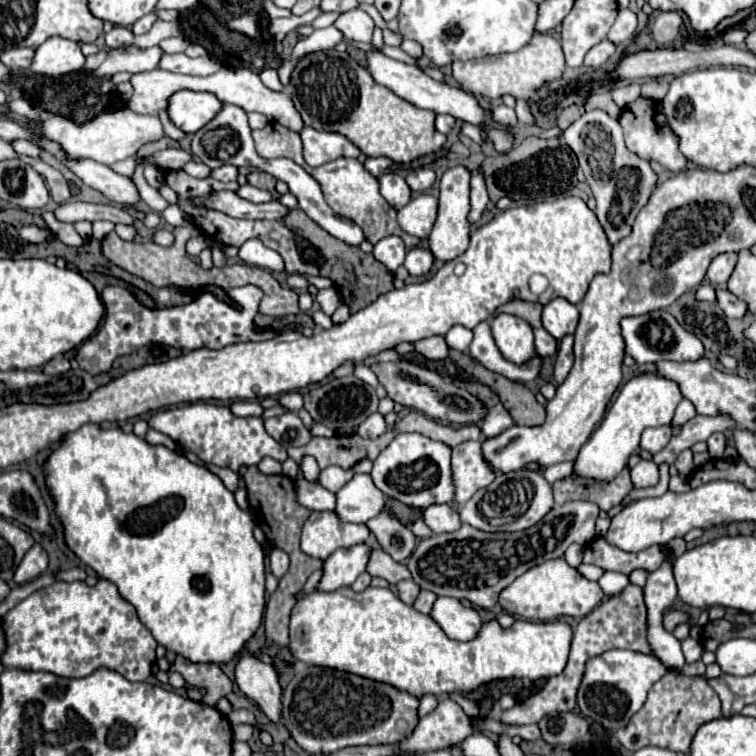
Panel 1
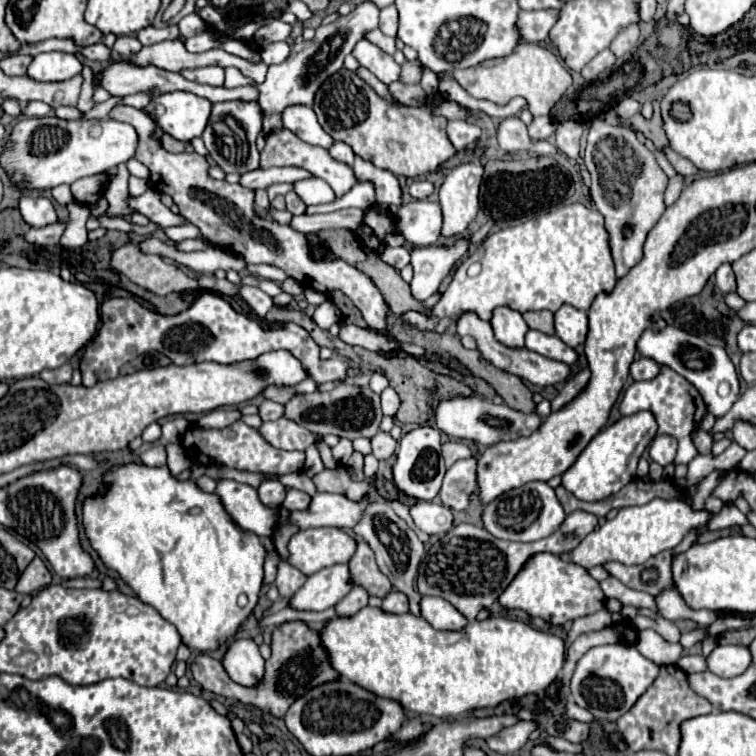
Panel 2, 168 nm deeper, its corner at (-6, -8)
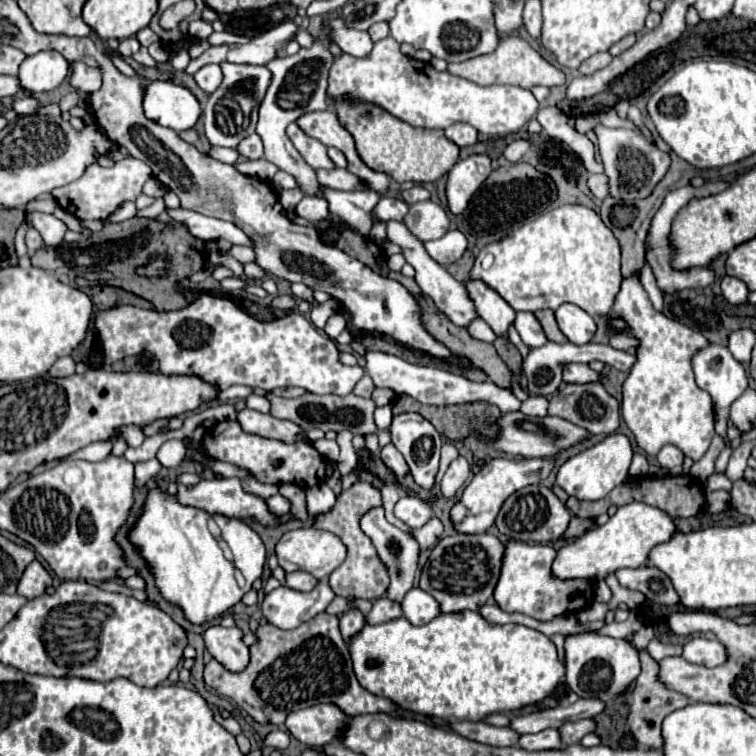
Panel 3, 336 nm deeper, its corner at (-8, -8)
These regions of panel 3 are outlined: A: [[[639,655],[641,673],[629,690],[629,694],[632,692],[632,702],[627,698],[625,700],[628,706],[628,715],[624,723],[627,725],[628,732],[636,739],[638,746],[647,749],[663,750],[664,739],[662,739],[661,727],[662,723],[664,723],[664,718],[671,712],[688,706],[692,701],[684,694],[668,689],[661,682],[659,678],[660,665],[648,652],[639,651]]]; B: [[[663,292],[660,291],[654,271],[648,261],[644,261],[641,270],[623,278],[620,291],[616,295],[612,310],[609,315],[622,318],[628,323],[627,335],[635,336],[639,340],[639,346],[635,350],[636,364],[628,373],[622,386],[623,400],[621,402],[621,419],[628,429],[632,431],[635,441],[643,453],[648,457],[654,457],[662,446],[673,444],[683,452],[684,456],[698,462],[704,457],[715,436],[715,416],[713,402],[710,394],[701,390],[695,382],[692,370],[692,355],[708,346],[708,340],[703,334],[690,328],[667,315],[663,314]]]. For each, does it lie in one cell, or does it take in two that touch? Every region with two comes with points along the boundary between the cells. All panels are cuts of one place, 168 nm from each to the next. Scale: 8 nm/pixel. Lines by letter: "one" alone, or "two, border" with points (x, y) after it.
A: one
B: two, border (639, 272), (641, 286), (646, 291), (649, 301), (656, 309), (662, 311)

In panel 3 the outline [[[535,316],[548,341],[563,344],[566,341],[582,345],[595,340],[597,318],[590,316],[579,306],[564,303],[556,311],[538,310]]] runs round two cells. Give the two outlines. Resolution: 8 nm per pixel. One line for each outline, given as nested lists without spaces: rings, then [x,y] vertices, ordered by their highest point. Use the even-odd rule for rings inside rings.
[[[564,303],[555,311],[555,318],[567,341],[582,345],[595,340],[597,318],[590,316],[579,306]]]
[[[542,309],[536,311],[535,316],[538,322],[540,322],[544,333],[546,333],[546,338],[548,338],[548,341],[560,344],[567,341],[567,338],[564,337],[562,331],[559,330],[559,326],[555,318],[555,311],[550,309]]]

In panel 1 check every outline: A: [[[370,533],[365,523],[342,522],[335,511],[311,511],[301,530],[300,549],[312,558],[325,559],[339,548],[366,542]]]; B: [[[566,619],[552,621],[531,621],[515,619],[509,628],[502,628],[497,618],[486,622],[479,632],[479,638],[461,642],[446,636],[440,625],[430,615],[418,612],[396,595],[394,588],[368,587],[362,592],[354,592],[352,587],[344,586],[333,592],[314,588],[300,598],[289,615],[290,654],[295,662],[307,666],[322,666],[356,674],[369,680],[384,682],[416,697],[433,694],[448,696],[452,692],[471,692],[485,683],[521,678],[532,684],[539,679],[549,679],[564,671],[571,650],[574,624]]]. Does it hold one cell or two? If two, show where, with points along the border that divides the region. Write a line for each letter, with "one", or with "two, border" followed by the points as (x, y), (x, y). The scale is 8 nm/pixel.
A: one
B: one

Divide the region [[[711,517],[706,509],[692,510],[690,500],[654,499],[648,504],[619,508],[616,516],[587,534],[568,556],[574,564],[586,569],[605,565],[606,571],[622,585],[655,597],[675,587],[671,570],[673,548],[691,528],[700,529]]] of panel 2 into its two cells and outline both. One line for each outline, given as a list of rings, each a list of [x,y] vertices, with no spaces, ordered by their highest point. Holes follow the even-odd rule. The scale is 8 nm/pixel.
[[[654,499],[648,504],[619,508],[616,516],[587,534],[578,546],[568,553],[568,556],[574,564],[586,569],[612,561],[620,562],[625,566],[637,566],[664,550],[672,551],[682,542],[682,538],[691,528],[700,529],[711,521],[711,517],[706,509],[692,510],[690,500]]]
[[[664,550],[637,566],[625,566],[612,561],[607,562],[605,568],[611,576],[622,582],[622,585],[655,597],[675,587],[671,570],[672,557],[671,550]]]

